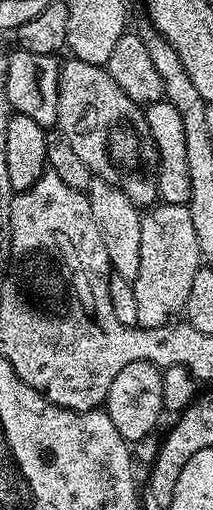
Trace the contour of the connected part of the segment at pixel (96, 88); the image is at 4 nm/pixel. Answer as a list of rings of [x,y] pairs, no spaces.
[[[75,59],[65,60],[60,66],[60,86],[58,87],[58,119],[56,120],[59,136],[65,137],[74,147],[74,152],[82,158],[82,163],[107,185],[118,187],[137,207],[151,207],[157,204],[156,174],[154,161],[150,156],[150,138],[148,124],[144,118],[144,109],[114,79],[107,68],[94,63],[82,63]]]

